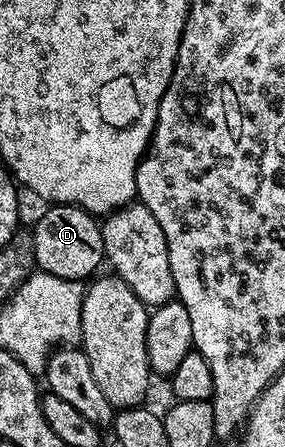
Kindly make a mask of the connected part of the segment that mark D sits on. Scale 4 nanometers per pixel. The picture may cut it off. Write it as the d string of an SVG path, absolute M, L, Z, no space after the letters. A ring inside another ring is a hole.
M53 205L48 209L50 211L43 212L37 224L31 227L36 266L55 277L88 280L94 274L92 271L102 266L105 257L101 223L81 207Z

